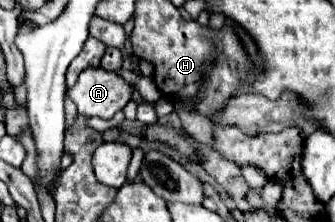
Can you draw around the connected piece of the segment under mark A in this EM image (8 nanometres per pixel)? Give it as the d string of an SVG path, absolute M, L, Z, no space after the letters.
M89 68L79 74L79 80L69 88L69 98L77 104L81 116L111 120L133 96L133 86L115 72L103 68Z

